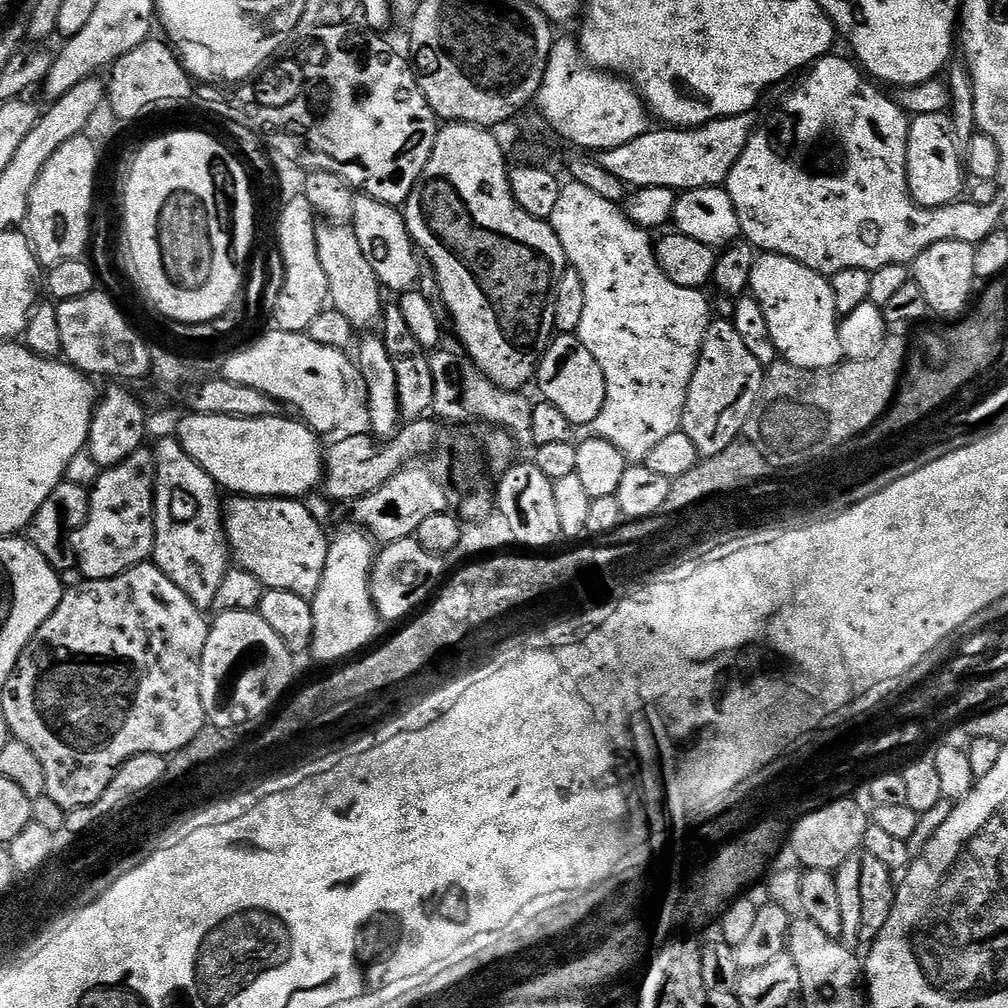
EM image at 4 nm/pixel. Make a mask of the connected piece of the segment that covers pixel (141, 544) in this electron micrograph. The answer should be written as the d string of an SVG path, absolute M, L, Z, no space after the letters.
M141 446L134 454L130 454L130 458L126 458L122 463L114 465L112 468L106 468L101 471L100 477L90 489L88 497L90 502L90 510L88 517L82 527L72 536L72 551L74 553L74 564L80 568L81 577L84 580L105 580L106 578L114 578L118 574L122 574L126 570L130 570L134 566L145 563L151 557L152 548L156 545L156 527L154 526L154 518L156 517L156 457L151 451L147 452L147 447Z

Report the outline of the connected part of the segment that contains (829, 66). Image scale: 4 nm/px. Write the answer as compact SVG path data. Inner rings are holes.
M836 55L823 56L821 60L816 61L807 69L808 77L785 98L780 113L765 128L760 126L752 132L742 156L730 170L726 181L726 191L738 216L743 239L745 241L748 239L754 247L761 248L759 250L761 253L785 256L830 278L844 268L857 268L874 273L882 266L894 266L895 264L908 266L918 258L918 254L922 254L922 250L926 250L938 242L964 242L975 246L997 231L998 225L1001 223L1001 216L1006 212L1005 201L1000 198L996 198L993 204L988 204L985 208L971 208L970 205L964 204L965 202L960 202L947 208L930 208L921 211L919 213L921 216L916 216L918 208L912 203L906 183L906 156L902 151L902 124L900 128L902 109L892 96L883 96L879 92L881 89L871 79L865 78L859 67L852 68L853 61L851 59L843 60L842 57Z

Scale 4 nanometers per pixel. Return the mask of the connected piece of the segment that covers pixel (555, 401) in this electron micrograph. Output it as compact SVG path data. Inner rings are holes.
M560 334L553 339L536 367L534 384L540 387L543 403L554 406L573 426L590 426L606 402L606 380L602 366L594 362L594 354L582 346L580 337L575 334Z

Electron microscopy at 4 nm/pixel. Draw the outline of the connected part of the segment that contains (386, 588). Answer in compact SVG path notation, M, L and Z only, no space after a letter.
M415 538L383 545L372 565L372 601L381 621L403 621L411 617L437 591L438 585L445 579L444 563L441 557L427 552Z

